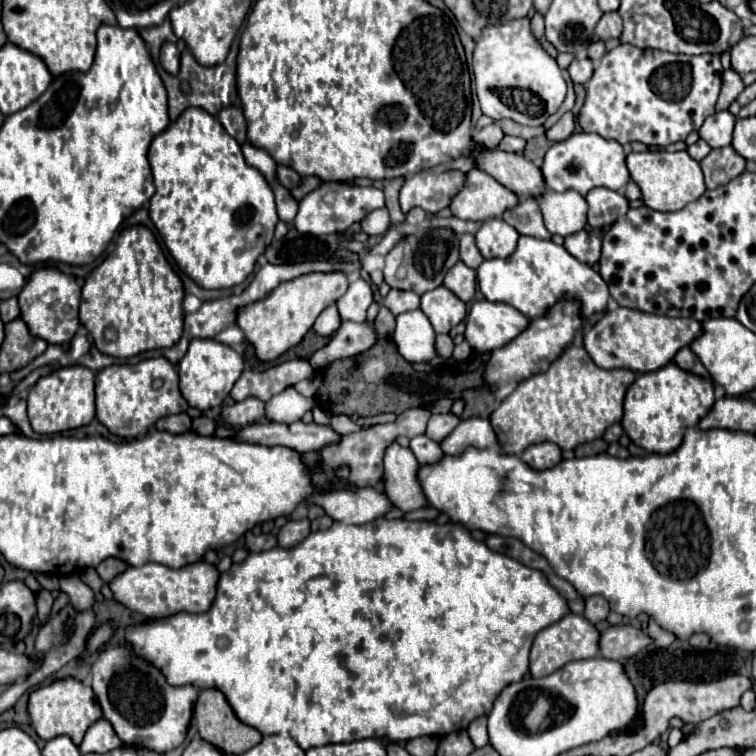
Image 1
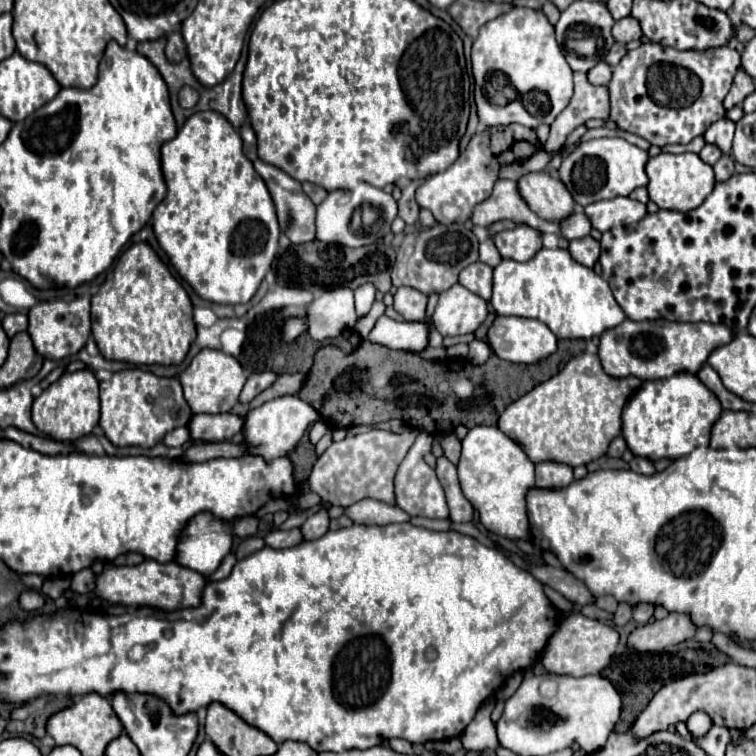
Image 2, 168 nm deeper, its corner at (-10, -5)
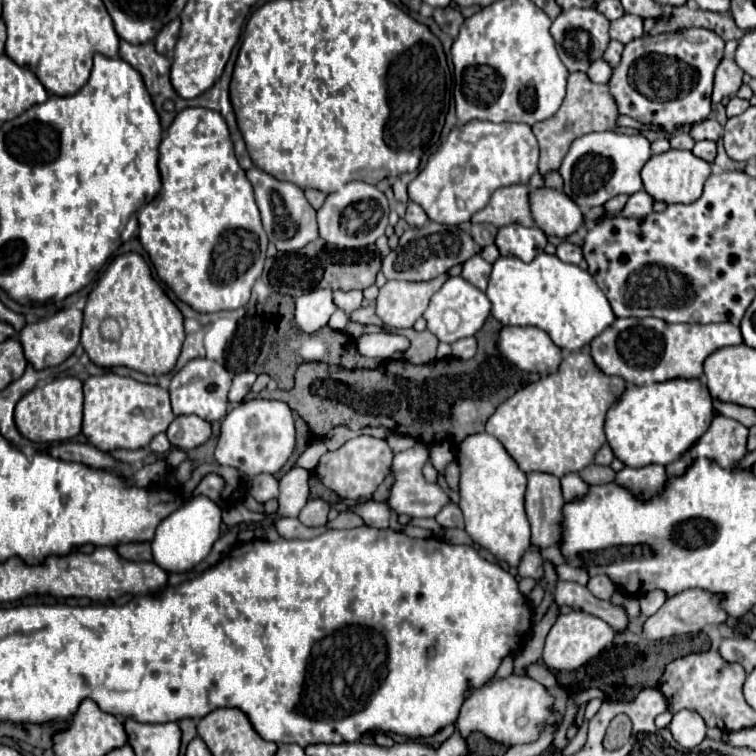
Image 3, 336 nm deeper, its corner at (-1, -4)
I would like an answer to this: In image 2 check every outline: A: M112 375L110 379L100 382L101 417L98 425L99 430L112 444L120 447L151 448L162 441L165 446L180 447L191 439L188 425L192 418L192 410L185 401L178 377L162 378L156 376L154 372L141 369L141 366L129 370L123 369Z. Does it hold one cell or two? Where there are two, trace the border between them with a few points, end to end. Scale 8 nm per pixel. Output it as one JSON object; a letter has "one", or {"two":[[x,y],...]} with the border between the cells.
{"A":{"two":[[187,426],[180,425],[171,429],[162,438],[162,441]]}}

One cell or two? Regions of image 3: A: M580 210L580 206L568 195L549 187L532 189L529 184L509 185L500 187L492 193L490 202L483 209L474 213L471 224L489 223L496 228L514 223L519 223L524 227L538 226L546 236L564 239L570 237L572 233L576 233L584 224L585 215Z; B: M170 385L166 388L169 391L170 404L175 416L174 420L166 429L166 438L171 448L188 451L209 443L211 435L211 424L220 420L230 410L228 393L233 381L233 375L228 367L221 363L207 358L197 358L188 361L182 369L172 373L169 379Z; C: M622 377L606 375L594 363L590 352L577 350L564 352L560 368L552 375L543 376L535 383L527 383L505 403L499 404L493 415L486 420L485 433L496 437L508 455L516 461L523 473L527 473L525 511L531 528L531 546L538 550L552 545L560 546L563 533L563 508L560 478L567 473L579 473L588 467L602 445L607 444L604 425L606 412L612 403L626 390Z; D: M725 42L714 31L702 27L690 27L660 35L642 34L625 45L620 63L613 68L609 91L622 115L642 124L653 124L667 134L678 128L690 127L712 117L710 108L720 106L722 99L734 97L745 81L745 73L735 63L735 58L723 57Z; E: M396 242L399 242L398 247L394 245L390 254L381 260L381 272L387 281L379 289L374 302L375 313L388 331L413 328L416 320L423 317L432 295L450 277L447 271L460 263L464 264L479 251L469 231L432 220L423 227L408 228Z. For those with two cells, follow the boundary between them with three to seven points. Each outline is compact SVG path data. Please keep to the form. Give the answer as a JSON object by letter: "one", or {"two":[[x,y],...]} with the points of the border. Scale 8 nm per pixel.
{"A":{"two":[[532,189],[529,193],[529,205],[535,225]]},"B":{"two":[[175,416],[193,413],[204,418],[210,424]]},"C":{"two":[[527,474],[532,471],[541,471],[553,474],[559,478]]},"D":{"two":[[723,57],[714,71],[710,96],[712,106]]},"E":{"two":[[446,272],[444,271],[428,280],[387,280]]}}

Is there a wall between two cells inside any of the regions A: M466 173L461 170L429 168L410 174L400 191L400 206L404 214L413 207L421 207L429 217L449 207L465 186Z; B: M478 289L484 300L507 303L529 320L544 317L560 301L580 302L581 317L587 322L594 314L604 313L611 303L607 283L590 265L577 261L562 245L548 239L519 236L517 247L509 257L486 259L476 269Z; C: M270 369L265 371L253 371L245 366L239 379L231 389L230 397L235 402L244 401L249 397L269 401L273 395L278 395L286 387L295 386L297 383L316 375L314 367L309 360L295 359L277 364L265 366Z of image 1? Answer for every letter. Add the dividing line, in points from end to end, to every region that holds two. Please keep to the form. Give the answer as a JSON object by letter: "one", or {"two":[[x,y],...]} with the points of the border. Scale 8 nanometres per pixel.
{"A":"one","B":"one","C":"one"}

